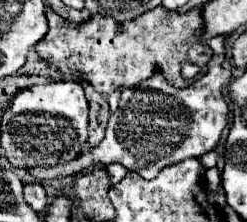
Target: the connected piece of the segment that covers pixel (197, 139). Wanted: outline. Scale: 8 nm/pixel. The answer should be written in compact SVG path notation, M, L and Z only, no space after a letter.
M216 36L208 42L212 48L212 58L208 62L208 72L194 80L188 88L152 88L152 86L138 86L120 96L118 110L110 116L104 140L90 150L84 150L76 160L68 164L58 164L56 168L28 168L32 176L38 180L54 180L58 176L80 174L94 164L112 164L120 162L128 170L138 172L142 178L152 180L164 166L178 164L186 158L202 156L210 152L228 124L228 104L224 100L224 86L230 82L230 70L222 68L224 62L224 36Z

